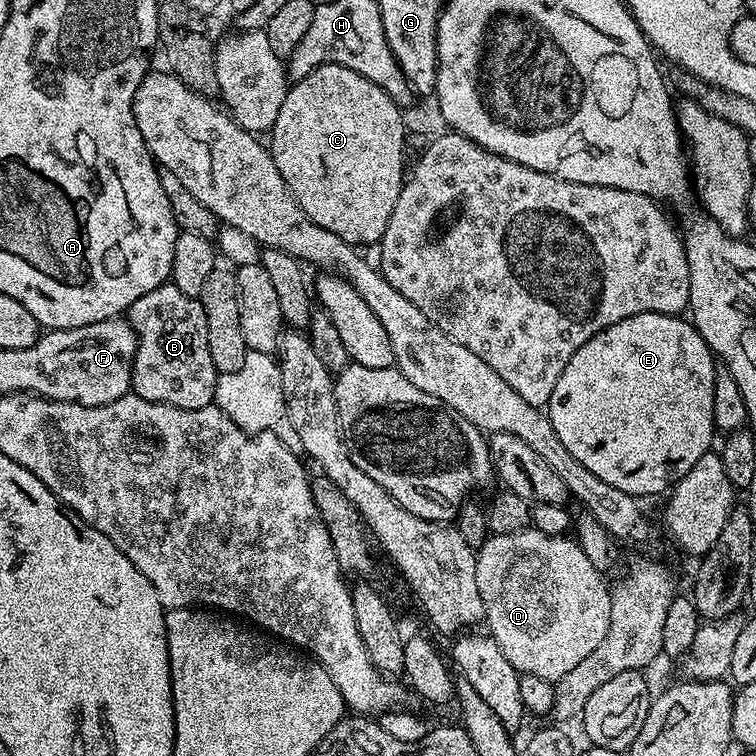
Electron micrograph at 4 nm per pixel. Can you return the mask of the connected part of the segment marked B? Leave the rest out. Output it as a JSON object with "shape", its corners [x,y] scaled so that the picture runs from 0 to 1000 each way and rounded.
{"shape":[[[218,373],[173,402],[167,422],[180,443],[173,511],[179,522],[246,542],[262,542],[284,530],[288,493],[278,479],[272,415],[261,393],[241,389],[231,376]]]}

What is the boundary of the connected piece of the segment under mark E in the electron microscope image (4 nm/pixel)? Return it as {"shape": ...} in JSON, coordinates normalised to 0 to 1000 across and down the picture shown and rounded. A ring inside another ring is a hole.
{"shape":[[[869,413],[839,415],[812,431],[786,442],[786,447],[780,447],[780,452],[775,452],[775,458],[770,458],[762,464],[759,474],[754,474],[749,489],[743,489],[722,536],[728,558],[733,563],[733,569],[738,569],[738,579],[743,579],[743,590],[749,590],[749,595],[754,595],[754,601],[759,601],[759,606],[765,606],[765,611],[770,611],[770,616],[775,616],[775,622],[780,622],[780,627],[791,627],[791,632],[796,632],[796,638],[802,638],[807,643],[817,643],[817,648],[828,648],[828,653],[843,659],[868,656],[872,651],[882,652],[886,643],[907,628],[913,616],[918,616],[918,611],[923,611],[923,606],[929,606],[929,601],[934,601],[943,591],[944,500],[950,484],[944,478],[942,464],[937,462],[937,455],[929,447],[929,442],[923,442],[921,430],[909,422],[905,422],[906,425],[899,422],[905,421],[898,417],[882,418]]]}

